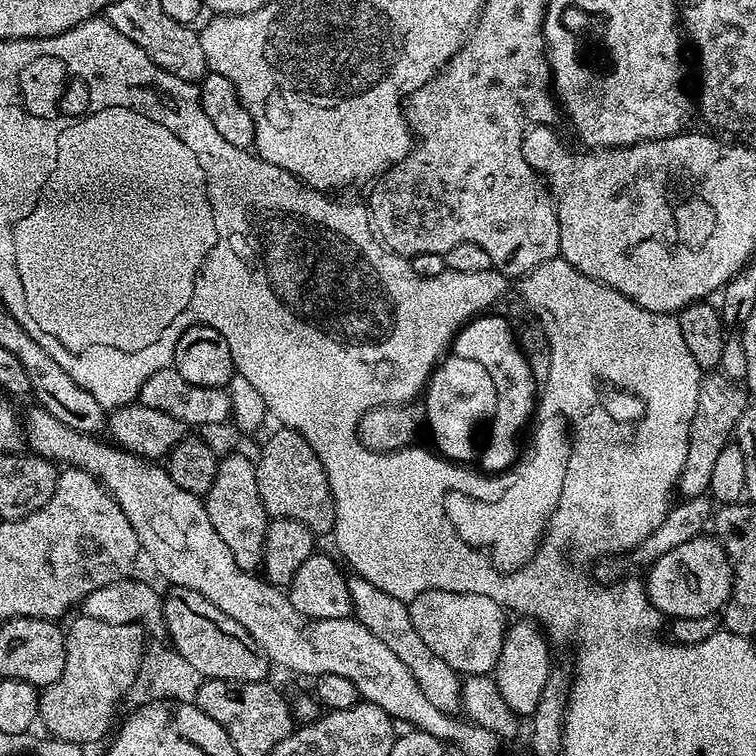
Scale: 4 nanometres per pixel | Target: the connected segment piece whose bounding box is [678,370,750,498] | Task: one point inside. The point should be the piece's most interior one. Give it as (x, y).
(721, 402)

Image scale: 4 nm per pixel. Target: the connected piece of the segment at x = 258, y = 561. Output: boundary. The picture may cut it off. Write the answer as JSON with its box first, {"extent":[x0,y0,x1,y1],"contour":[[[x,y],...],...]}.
{"extent":[203,452,270,573],"contour":[[[240,452],[230,453],[225,460],[223,457],[216,465],[214,486],[210,486],[203,501],[214,530],[218,530],[218,538],[222,538],[222,542],[226,542],[230,549],[230,554],[234,554],[234,562],[238,562],[242,570],[255,573],[264,562],[264,539],[270,517],[262,502],[262,494],[258,494],[253,457],[243,456]]]}

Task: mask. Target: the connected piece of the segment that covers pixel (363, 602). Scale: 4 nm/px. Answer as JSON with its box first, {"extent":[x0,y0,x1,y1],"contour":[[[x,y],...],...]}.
{"extent":[348,574,462,714],"contour":[[[355,574],[348,576],[350,586],[350,598],[352,599],[352,610],[354,619],[362,626],[374,634],[374,638],[386,642],[402,662],[414,674],[414,679],[418,681],[418,686],[422,689],[422,694],[426,694],[426,702],[430,706],[438,706],[438,710],[453,714],[461,711],[460,698],[462,695],[462,676],[461,673],[452,669],[447,662],[442,662],[422,638],[418,638],[418,630],[414,630],[414,622],[410,622],[408,604],[403,599],[394,594],[386,594],[386,590],[378,590],[371,582],[366,582],[366,578]]]}

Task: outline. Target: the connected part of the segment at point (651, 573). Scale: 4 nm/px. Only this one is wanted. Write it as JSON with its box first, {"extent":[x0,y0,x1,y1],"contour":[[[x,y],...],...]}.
{"extent":[646,534,732,618],"contour":[[[708,534],[690,538],[674,550],[666,550],[646,572],[650,602],[668,618],[702,618],[717,615],[732,593],[732,564],[720,541]]]}

